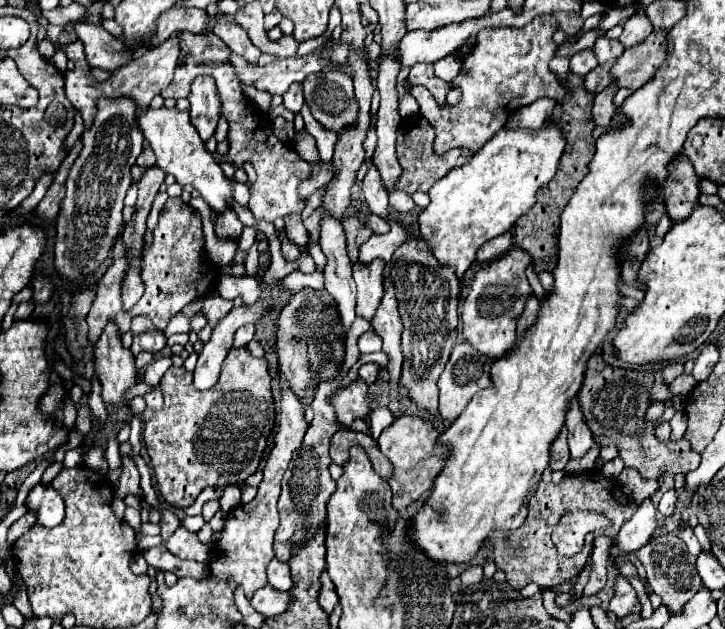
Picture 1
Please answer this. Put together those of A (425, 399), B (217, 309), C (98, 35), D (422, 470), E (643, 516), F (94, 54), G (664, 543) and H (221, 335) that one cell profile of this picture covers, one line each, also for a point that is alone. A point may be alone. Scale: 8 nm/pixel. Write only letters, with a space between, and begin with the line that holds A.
A
B
C F
D
E
G
H

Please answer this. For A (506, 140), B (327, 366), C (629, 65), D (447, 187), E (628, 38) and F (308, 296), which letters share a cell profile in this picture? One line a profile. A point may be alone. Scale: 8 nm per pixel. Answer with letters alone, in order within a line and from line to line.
A D
B F
C
E

